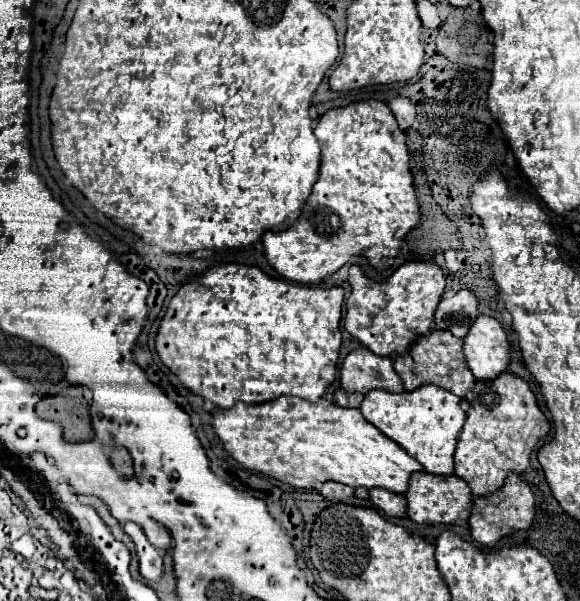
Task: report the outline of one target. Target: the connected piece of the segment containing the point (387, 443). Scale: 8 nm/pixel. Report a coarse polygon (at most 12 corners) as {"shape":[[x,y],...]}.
{"shape":[[324,397],[212,413],[246,469],[404,493],[420,465]]}

